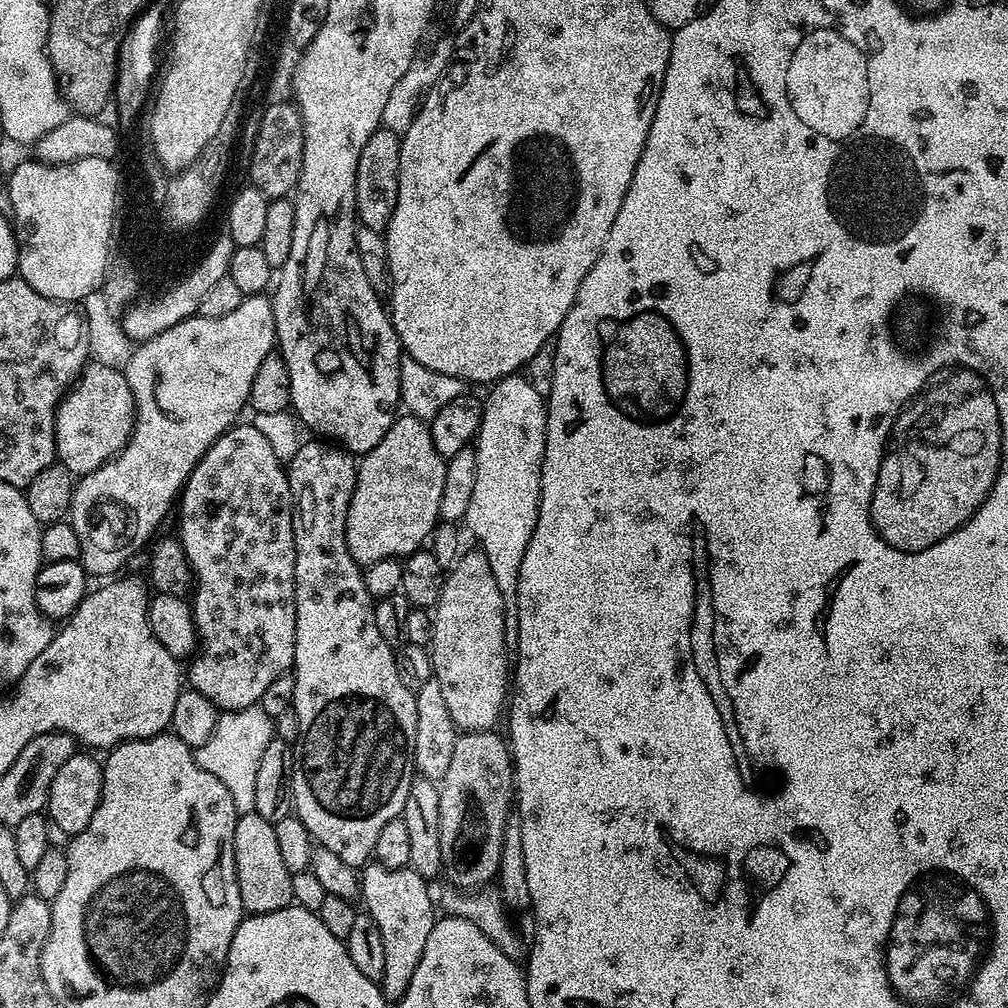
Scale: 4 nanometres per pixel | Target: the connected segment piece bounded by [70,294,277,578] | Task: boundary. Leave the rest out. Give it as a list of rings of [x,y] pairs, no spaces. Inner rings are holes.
[[[264,294],[245,296],[238,310],[230,310],[230,314],[222,314],[222,318],[191,316],[178,322],[178,326],[170,326],[170,330],[133,347],[129,364],[123,369],[136,404],[132,436],[116,457],[98,470],[79,477],[72,492],[70,523],[78,534],[79,561],[89,577],[115,577],[119,573],[116,571],[157,535],[160,523],[169,519],[171,512],[168,511],[171,508],[173,511],[196,463],[220,435],[237,423],[236,415],[249,403],[252,383],[258,374],[258,366],[262,366],[262,358],[273,355],[276,347],[272,301]]]

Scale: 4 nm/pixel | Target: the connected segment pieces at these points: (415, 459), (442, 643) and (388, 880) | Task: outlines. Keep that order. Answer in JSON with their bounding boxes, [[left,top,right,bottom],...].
[[346,414,446,566],[430,550,510,732],[359,862,438,1002]]

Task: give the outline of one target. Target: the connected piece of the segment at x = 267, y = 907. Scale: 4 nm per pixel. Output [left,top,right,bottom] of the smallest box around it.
[234,812,293,916]

